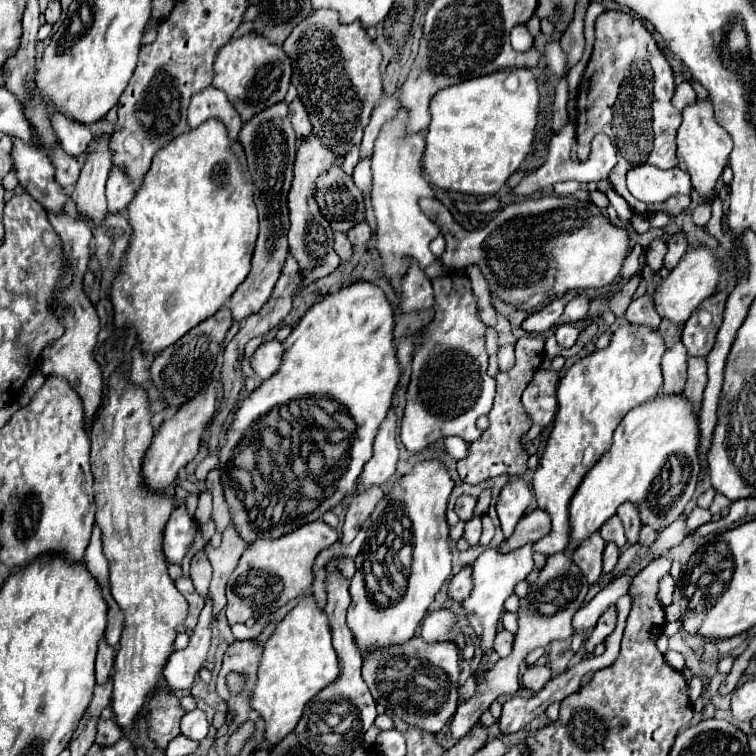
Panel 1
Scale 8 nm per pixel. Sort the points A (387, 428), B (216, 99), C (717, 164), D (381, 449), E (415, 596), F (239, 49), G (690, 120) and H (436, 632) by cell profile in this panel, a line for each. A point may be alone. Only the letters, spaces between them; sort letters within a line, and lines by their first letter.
A D
B
C G
E
F
H

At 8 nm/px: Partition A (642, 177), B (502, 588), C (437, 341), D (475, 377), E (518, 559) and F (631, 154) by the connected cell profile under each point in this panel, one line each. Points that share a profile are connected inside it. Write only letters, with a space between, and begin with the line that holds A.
A
B E
C D
F

